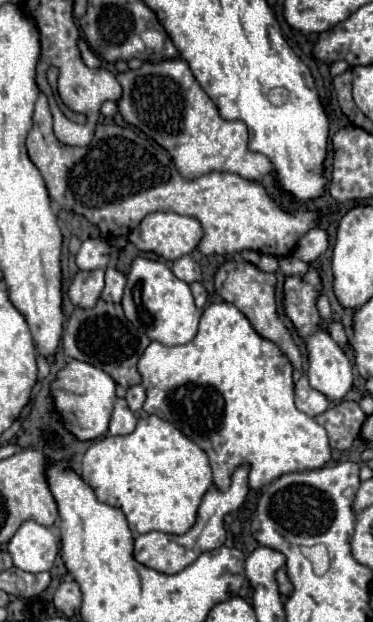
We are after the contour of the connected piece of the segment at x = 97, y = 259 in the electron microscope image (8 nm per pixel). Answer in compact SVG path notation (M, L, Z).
M84 240L78 254L76 254L76 266L80 270L94 270L94 268L106 268L114 250L104 240Z

